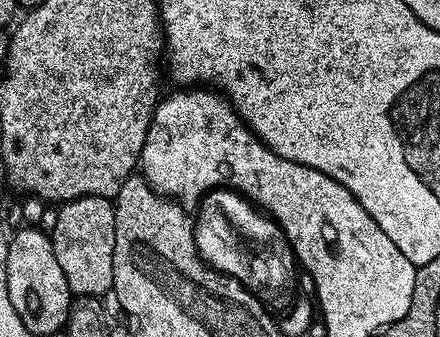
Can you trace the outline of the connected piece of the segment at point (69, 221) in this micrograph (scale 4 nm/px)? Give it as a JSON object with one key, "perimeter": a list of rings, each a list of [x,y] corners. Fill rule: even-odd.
{"perimeter":[[[84,196],[64,201],[57,212],[57,221],[51,227],[51,239],[55,258],[63,269],[63,278],[67,278],[67,286],[74,297],[104,297],[113,290],[113,255],[115,254],[115,210],[113,200],[107,196]]]}

